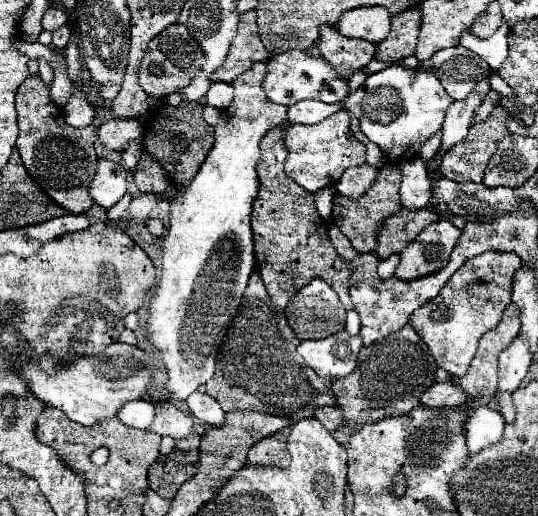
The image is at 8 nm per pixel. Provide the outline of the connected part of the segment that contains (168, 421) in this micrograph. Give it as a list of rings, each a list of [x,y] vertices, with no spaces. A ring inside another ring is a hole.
[[[165,401],[159,403],[159,413],[155,415],[155,421],[149,431],[169,435],[173,439],[183,439],[193,431],[193,417],[191,413],[187,413],[187,409],[181,409],[175,403]]]

